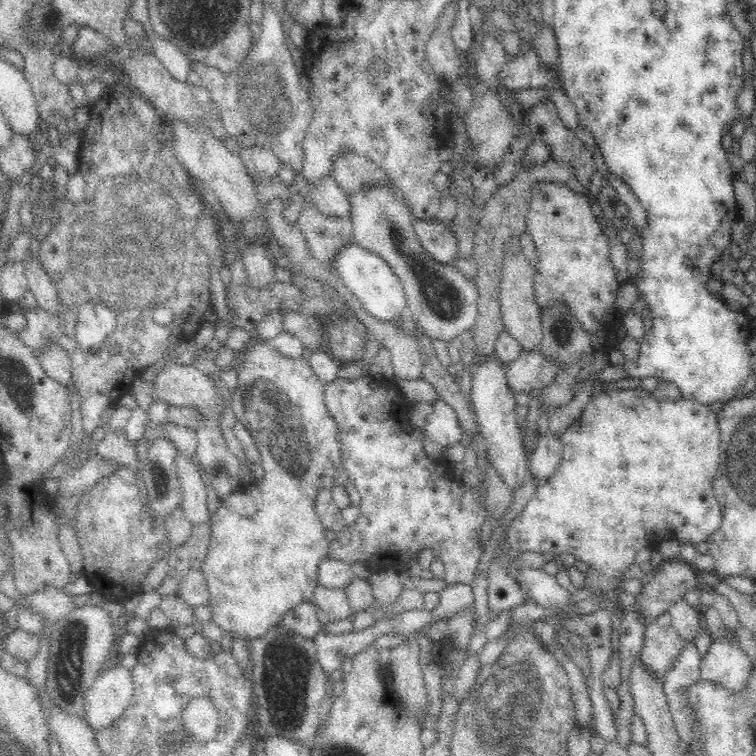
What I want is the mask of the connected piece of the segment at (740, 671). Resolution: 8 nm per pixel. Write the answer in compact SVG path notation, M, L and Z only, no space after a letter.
M725 630L725 632L725 636L711 640L711 645L701 660L700 678L713 680L730 692L740 692L746 684L746 678L750 675L750 670L752 670L752 661L739 646L734 631Z

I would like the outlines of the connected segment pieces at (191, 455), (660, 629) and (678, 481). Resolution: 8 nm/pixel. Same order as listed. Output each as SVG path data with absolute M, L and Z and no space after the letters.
M166 420L162 424L149 421L144 428L144 434L136 442L138 444L149 444L152 441L167 440L174 444L174 447L189 462L193 462L198 452L198 436L195 430L181 427Z
M668 611L657 617L645 628L641 659L648 670L662 679L666 670L676 662L683 638L674 629Z
M611 390L608 393L595 395L590 398L578 420L578 432L564 432L558 436L563 446L561 464L548 479L537 482L535 494L523 511L513 520L507 530L507 544L513 550L519 552L536 552L536 554L552 553L555 556L572 554L578 561L592 564L596 573L587 572L585 588L592 592L612 592L618 586L618 576L624 568L634 565L634 558L640 549L646 549L650 542L664 542L677 540L698 544L706 541L706 538L720 526L722 513L720 505L716 501L713 491L713 480L720 468L720 437L716 415L708 405L696 403L696 401L677 399L675 401L658 401L652 397L651 392L642 390Z

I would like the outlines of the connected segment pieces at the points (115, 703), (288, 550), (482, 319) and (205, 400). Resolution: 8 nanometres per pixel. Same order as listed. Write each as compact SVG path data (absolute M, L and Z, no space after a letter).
M121 664L109 665L86 693L85 721L95 732L110 726L130 706L134 691L131 669Z
M253 338L251 344L240 354L238 354L238 362L233 368L238 377L238 383L233 392L231 392L231 406L238 421L242 422L248 428L253 440L256 442L258 451L262 458L262 467L264 475L261 480L258 480L255 485L250 485L250 488L236 491L236 498L230 494L228 498L221 500L220 506L213 512L212 520L210 522L211 534L210 544L207 552L207 557L202 563L200 570L203 572L209 589L209 602L213 623L220 627L224 633L228 633L233 639L240 638L246 642L262 638L271 628L276 627L278 620L284 616L286 612L296 608L304 602L313 601L314 592L316 592L316 570L320 560L329 553L329 541L326 539L325 528L322 526L318 516L314 512L314 500L316 492L320 488L328 488L333 484L346 484L348 477L341 462L341 443L339 442L338 427L336 421L330 417L330 413L326 411L324 405L325 386L323 386L315 376L312 368L309 366L309 360L302 355L295 357L284 357L276 347L274 347L273 340Z
M549 160L542 166L535 169L522 169L516 176L500 187L477 213L477 222L474 228L474 248L473 259L476 263L475 285L479 295L477 305L477 319L472 329L473 340L471 344L474 348L474 359L476 363L487 361L495 355L495 343L498 336L504 331L503 321L501 320L501 307L499 298L499 284L501 281L501 270L503 263L503 250L505 242L510 236L519 236L526 228L524 216L528 210L528 200L530 200L530 190L536 182L555 182L566 185L578 178L575 167L577 165L560 160Z
M168 364L153 384L152 403L164 402L168 405L193 406L204 416L212 408L222 410L222 400L207 375L203 375L190 365Z

